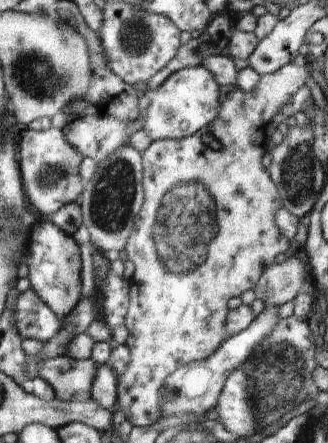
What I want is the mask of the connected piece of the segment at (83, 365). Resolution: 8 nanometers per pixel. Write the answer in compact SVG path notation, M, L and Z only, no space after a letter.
M67 353L40 361L38 378L49 383L62 401L88 401L97 366L89 357L81 358Z

